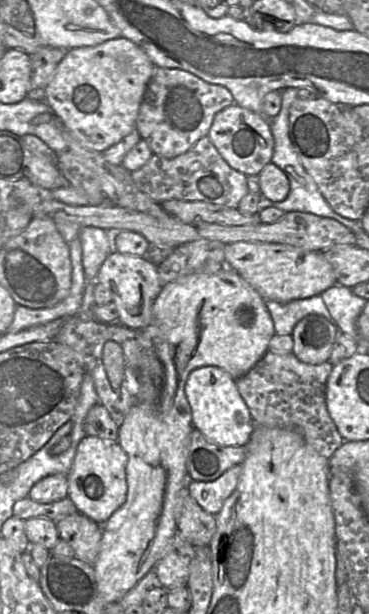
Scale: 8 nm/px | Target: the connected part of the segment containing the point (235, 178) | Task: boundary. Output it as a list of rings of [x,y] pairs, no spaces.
[[[208,136],[202,137],[199,139],[187,152],[175,157],[175,158],[165,158],[159,155],[155,155],[153,153],[152,157],[149,161],[140,169],[131,172],[132,179],[136,186],[145,194],[147,194],[152,200],[157,203],[162,203],[167,200],[181,200],[181,201],[200,201],[206,203],[212,203],[216,205],[221,205],[230,208],[237,208],[241,199],[249,192],[248,185],[247,185],[247,176],[235,169],[233,169],[220,155],[214,144],[212,143],[211,139]]]

